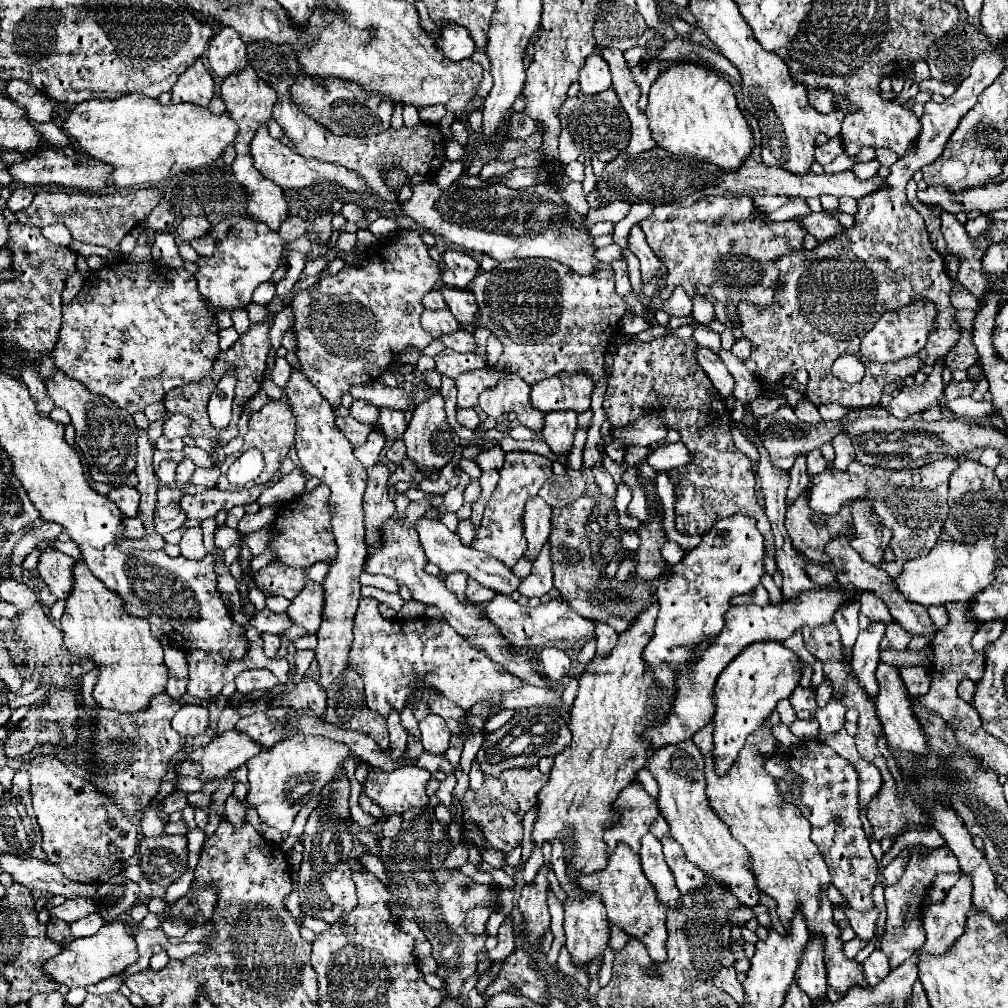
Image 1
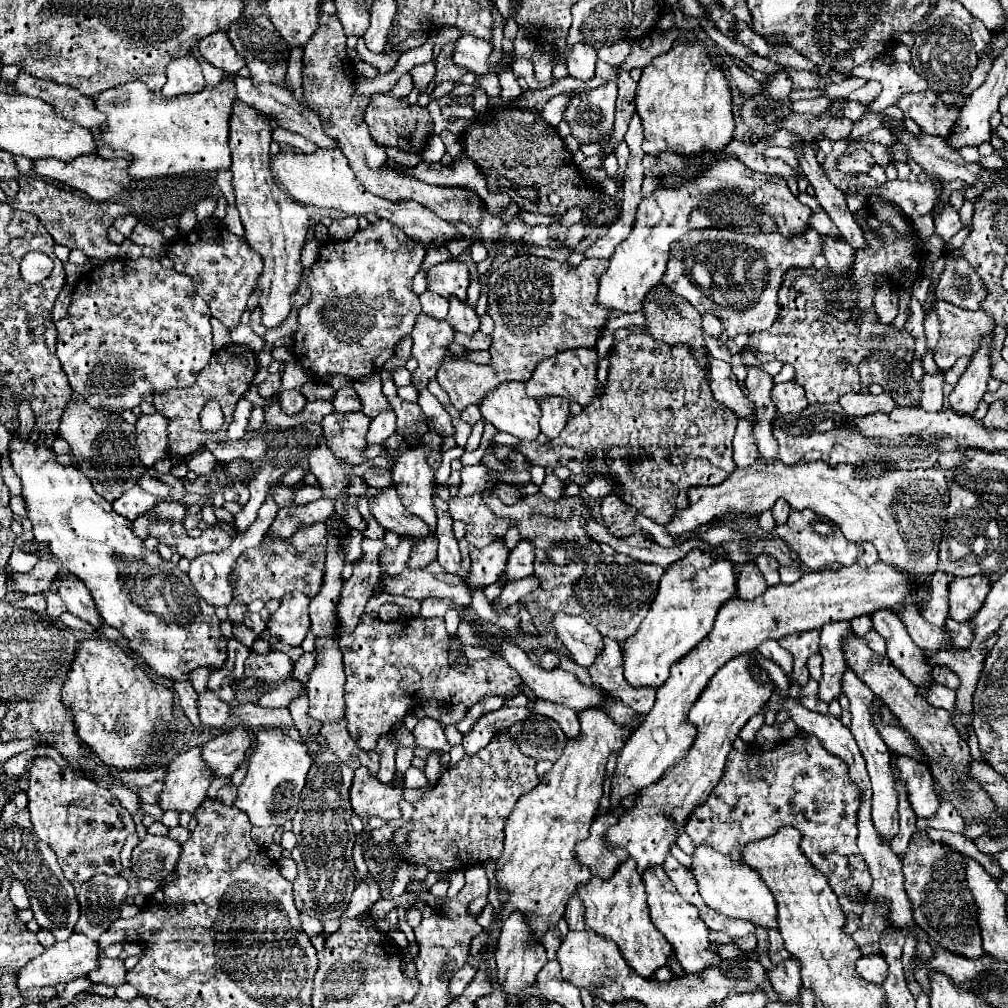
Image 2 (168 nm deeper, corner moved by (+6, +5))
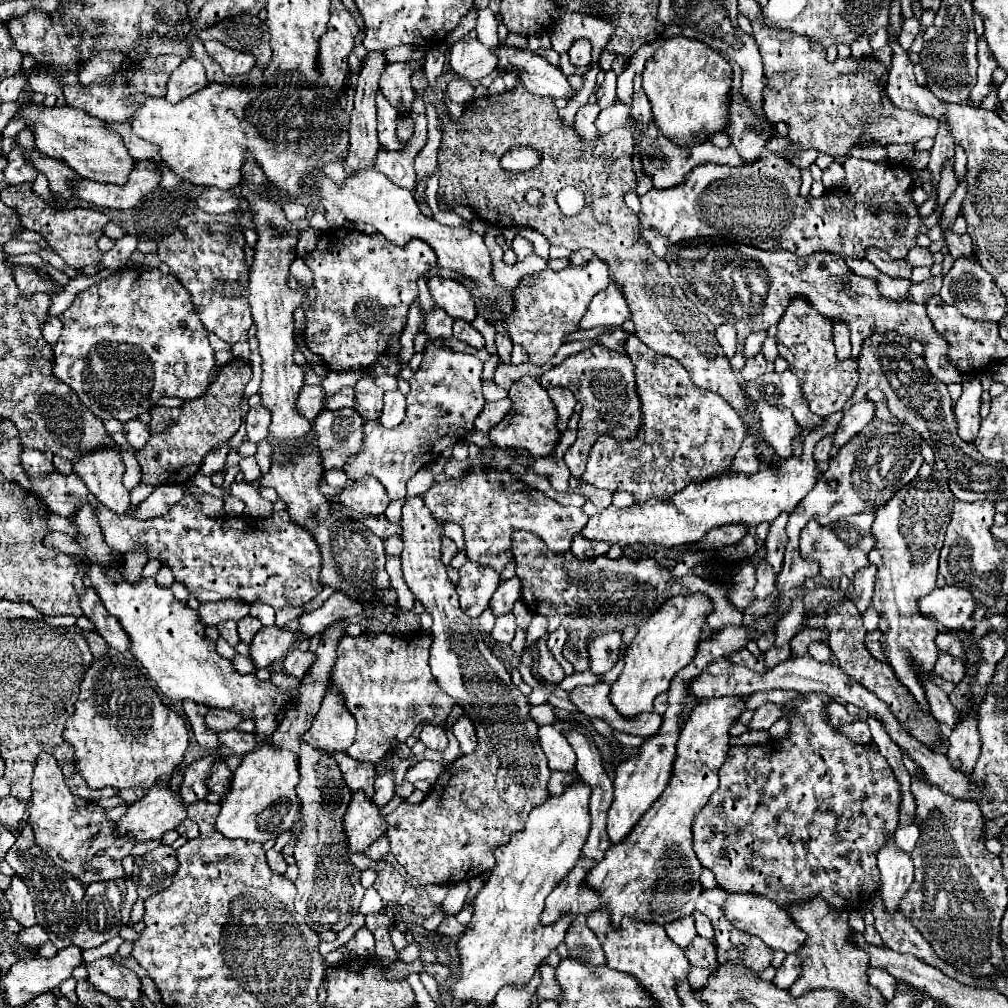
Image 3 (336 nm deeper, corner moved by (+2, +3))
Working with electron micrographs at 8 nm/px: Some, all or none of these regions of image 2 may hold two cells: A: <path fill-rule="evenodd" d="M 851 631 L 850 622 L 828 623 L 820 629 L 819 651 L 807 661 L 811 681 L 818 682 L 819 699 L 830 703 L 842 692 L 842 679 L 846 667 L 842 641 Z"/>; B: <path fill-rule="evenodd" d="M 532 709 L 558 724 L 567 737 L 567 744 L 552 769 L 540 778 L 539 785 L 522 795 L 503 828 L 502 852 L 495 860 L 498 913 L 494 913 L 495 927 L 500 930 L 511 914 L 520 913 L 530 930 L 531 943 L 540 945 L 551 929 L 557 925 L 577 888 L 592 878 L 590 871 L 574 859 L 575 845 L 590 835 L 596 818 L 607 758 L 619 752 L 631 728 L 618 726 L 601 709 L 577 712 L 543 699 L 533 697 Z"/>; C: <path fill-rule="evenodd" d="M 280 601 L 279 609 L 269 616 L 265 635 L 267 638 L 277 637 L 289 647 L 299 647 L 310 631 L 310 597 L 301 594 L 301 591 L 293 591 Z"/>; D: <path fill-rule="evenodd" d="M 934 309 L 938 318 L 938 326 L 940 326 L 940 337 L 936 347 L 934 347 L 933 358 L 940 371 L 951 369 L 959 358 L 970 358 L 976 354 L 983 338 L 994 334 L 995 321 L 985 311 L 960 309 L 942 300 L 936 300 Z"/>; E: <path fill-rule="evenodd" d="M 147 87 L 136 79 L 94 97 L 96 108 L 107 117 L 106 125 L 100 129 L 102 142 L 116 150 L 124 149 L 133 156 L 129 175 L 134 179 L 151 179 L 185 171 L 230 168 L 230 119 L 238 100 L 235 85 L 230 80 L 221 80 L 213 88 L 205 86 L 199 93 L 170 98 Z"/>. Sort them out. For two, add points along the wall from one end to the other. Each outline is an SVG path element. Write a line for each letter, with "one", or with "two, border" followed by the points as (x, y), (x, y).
A: two, border (820, 653), (822, 659), (821, 676), (818, 681)
B: two, border (578, 715), (578, 734), (567, 739)
C: one
D: one
E: one

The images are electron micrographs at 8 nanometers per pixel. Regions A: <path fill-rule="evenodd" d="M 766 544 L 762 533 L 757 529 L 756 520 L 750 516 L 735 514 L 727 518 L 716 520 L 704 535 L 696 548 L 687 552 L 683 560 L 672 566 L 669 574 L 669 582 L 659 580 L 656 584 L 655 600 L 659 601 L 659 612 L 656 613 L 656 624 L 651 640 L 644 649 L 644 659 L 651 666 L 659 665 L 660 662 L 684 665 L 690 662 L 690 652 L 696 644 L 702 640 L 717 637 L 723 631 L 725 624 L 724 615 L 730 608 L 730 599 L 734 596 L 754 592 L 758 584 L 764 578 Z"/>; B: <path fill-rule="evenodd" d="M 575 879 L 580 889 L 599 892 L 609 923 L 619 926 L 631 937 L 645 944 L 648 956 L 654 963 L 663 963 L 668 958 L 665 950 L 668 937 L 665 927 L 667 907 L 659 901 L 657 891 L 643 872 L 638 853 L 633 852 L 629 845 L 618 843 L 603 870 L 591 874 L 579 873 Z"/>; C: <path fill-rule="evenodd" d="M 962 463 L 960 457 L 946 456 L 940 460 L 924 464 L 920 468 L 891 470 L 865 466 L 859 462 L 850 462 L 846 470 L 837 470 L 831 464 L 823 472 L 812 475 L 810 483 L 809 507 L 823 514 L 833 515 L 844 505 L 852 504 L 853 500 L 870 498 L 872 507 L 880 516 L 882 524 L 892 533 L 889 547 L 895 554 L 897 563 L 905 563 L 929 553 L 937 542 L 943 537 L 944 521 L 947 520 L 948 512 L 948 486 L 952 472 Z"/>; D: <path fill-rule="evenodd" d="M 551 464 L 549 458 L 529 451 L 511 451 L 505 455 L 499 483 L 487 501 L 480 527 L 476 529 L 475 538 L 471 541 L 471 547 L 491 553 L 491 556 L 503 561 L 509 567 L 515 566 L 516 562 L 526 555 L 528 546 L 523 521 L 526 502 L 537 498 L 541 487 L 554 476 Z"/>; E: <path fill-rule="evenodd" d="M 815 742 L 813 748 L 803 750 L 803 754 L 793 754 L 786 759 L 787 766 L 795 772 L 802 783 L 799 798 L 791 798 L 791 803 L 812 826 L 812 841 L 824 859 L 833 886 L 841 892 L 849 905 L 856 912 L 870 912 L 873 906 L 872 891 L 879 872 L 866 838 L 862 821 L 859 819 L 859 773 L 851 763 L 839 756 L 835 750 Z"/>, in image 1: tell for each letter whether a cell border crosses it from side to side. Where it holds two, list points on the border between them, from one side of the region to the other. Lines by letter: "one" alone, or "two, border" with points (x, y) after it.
A: one
B: one
C: one
D: one
E: one

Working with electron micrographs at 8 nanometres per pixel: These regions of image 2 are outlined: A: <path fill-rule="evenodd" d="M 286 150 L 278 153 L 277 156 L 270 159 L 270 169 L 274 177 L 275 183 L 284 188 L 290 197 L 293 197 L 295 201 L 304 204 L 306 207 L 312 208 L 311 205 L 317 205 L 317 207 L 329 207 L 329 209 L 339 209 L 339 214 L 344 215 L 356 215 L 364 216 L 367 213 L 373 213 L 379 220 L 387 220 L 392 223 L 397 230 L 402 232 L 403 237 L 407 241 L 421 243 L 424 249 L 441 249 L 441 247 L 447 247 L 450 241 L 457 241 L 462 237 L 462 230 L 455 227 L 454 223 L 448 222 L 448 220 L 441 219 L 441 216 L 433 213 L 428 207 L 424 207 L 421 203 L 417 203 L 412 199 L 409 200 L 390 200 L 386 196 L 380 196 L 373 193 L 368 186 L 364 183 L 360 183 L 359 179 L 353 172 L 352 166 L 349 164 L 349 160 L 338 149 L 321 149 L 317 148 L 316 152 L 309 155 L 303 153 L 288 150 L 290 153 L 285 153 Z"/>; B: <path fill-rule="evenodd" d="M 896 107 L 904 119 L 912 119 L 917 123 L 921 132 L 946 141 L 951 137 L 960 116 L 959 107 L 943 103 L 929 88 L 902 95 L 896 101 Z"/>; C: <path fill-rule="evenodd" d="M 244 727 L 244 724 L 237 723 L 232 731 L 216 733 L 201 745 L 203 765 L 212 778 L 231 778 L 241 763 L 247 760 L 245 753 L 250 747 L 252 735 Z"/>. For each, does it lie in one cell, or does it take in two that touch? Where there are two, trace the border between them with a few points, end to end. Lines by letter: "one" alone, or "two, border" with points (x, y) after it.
A: one
B: one
C: one

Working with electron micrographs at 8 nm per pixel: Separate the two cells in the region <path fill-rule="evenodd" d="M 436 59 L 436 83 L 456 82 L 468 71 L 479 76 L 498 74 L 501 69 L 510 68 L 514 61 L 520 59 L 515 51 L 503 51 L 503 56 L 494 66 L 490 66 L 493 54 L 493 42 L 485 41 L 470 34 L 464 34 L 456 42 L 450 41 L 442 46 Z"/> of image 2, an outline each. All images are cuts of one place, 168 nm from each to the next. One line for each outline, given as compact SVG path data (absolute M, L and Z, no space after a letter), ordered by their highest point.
M464 34L456 39L453 59L458 67L472 71L473 74L485 76L487 74L498 74L501 69L510 68L514 61L520 59L515 51L510 53L503 51L503 56L494 66L490 66L490 55L493 54L493 42L485 41L470 34Z
M450 41L442 46L440 55L436 59L436 83L456 82L468 72L468 69L458 67L453 59L456 42Z

